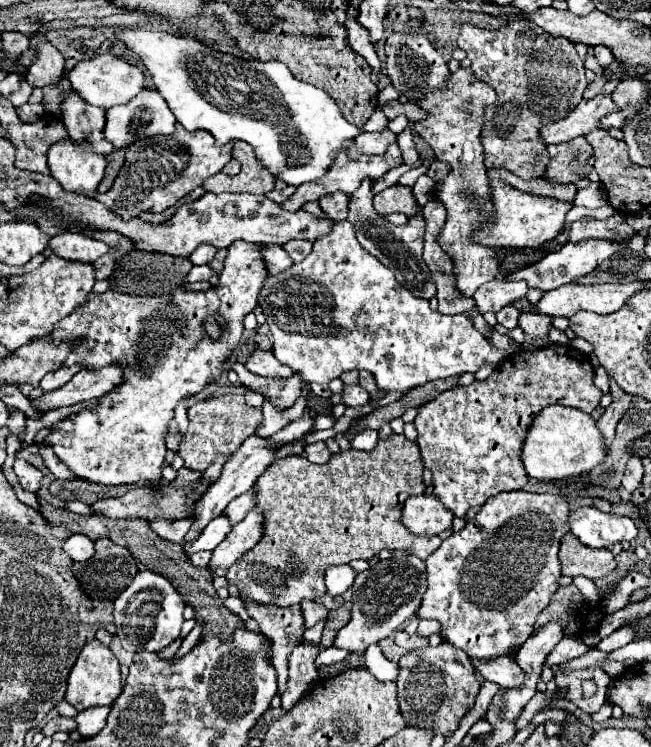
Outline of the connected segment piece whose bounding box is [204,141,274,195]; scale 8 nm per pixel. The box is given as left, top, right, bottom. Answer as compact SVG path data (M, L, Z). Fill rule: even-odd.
M236 141L232 149L232 157L242 163L242 171L238 175L214 175L204 181L206 191L212 193L252 193L262 195L264 191L274 189L274 175L256 159L254 149L244 141Z

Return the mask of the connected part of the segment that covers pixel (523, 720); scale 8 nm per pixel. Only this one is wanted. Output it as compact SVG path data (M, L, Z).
M554 691L554 693L536 693L530 701L528 701L528 705L524 707L524 711L522 711L522 715L516 719L516 729L520 731L520 729L524 729L530 721L532 721L532 717L542 709L542 707L548 707L554 699L564 699L566 697L566 691Z

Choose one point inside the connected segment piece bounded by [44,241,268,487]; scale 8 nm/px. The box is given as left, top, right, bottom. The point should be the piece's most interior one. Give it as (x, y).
(121, 441)

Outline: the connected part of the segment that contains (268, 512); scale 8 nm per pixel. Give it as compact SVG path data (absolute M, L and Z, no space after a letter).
M392 433L388 439L380 439L378 445L368 453L356 449L334 453L324 465L310 463L304 455L288 455L278 459L258 477L258 481L254 481L252 487L256 493L254 509L262 511L264 515L262 539L252 551L244 553L244 557L240 557L228 569L228 583L236 585L244 599L288 607L300 603L302 599L320 599L326 591L326 569L332 565L344 565L352 559L370 559L380 549L402 549L420 557L422 561L428 559L428 555L440 547L442 539L412 537L412 533L400 525L404 501L412 495L422 495L426 489L422 483L422 471L424 465L418 445L398 433Z

